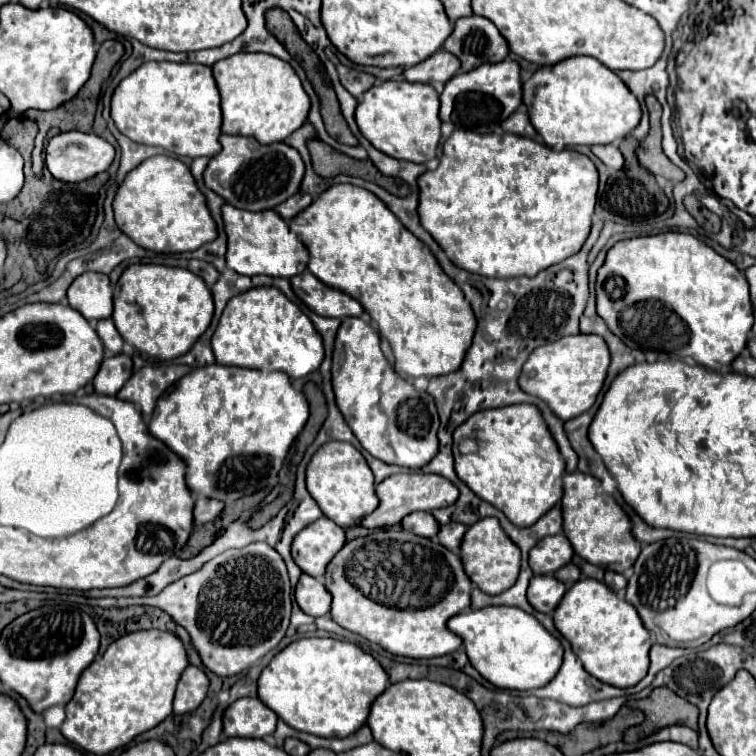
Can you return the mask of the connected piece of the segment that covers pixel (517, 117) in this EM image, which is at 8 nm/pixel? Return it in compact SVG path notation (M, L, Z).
M520 105L520 109L516 109L504 123L502 123L502 129L506 133L514 133L514 135L522 135L522 137L534 137L536 131L534 127L530 125L530 119L528 119L528 113L526 113L526 107Z

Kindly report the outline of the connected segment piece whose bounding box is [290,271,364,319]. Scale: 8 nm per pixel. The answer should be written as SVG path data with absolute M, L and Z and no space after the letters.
M310 271L294 275L290 283L292 283L292 291L296 293L296 297L306 307L310 307L314 313L322 317L344 319L344 317L358 317L364 311L356 299L352 299L350 295L338 289L324 285Z

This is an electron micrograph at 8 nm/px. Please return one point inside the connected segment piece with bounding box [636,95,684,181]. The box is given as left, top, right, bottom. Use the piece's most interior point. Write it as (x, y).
(650, 154)

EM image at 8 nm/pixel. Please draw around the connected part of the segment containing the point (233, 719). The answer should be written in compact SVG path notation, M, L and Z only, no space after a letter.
M242 697L234 701L222 715L226 737L254 737L262 739L276 729L278 717L256 697Z

